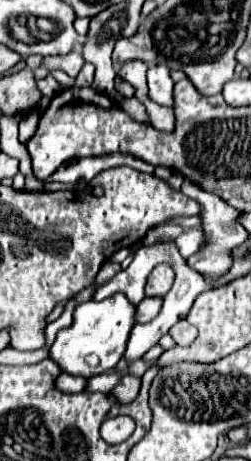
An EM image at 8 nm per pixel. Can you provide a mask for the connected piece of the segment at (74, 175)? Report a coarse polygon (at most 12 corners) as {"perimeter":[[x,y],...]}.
{"perimeter":[[123,152],[69,160],[45,182],[91,182],[103,170],[131,166],[153,174],[155,166]]}

